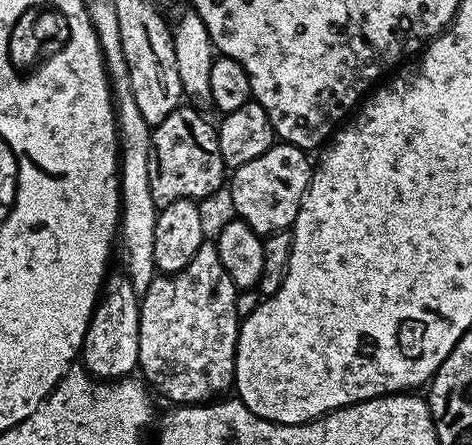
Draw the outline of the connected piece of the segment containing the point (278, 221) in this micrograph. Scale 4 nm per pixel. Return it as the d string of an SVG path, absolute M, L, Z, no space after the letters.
M276 144L268 148L257 160L249 160L249 164L241 164L234 167L232 176L229 178L229 190L231 186L231 206L235 209L234 213L243 222L249 224L260 236L275 234L278 230L285 230L294 227L295 217L301 208L301 200L307 191L307 185L311 183L311 172L313 162L308 151L288 146L286 144Z

